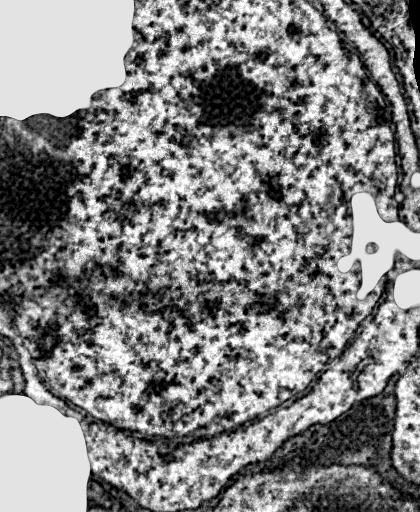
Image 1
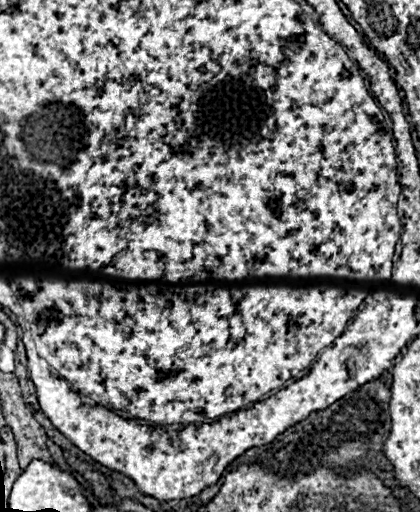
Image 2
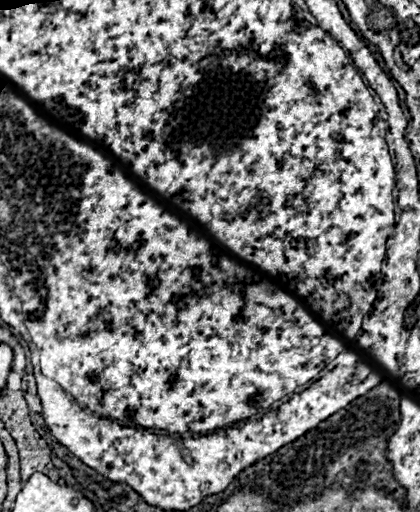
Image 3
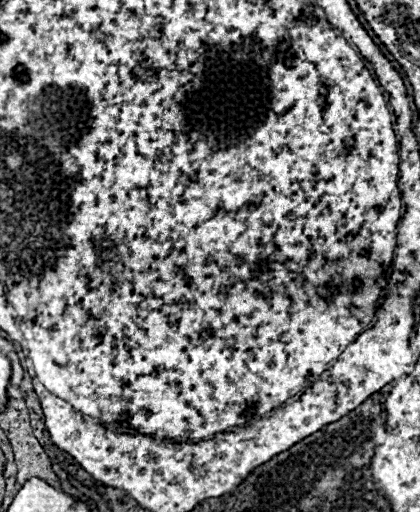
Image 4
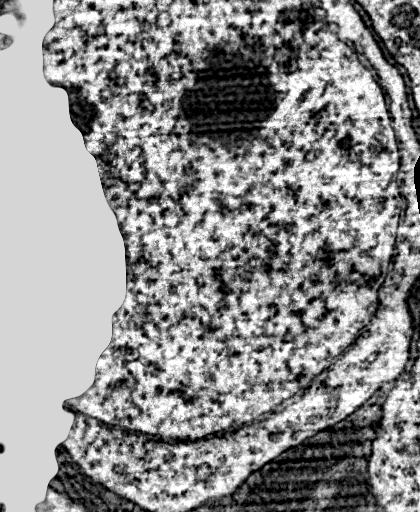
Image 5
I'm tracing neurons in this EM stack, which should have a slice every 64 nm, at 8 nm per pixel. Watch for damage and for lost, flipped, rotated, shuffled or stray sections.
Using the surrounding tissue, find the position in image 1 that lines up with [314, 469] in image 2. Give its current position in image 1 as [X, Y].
[314, 481]

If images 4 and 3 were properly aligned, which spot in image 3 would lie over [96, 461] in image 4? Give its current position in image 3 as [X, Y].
[99, 457]

